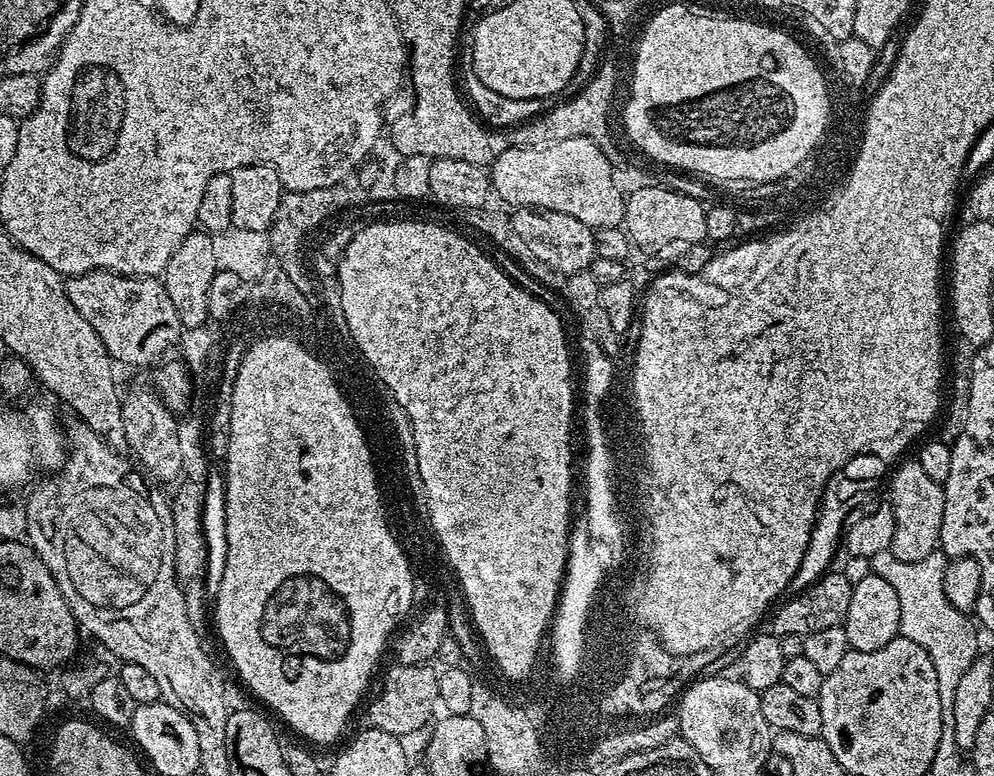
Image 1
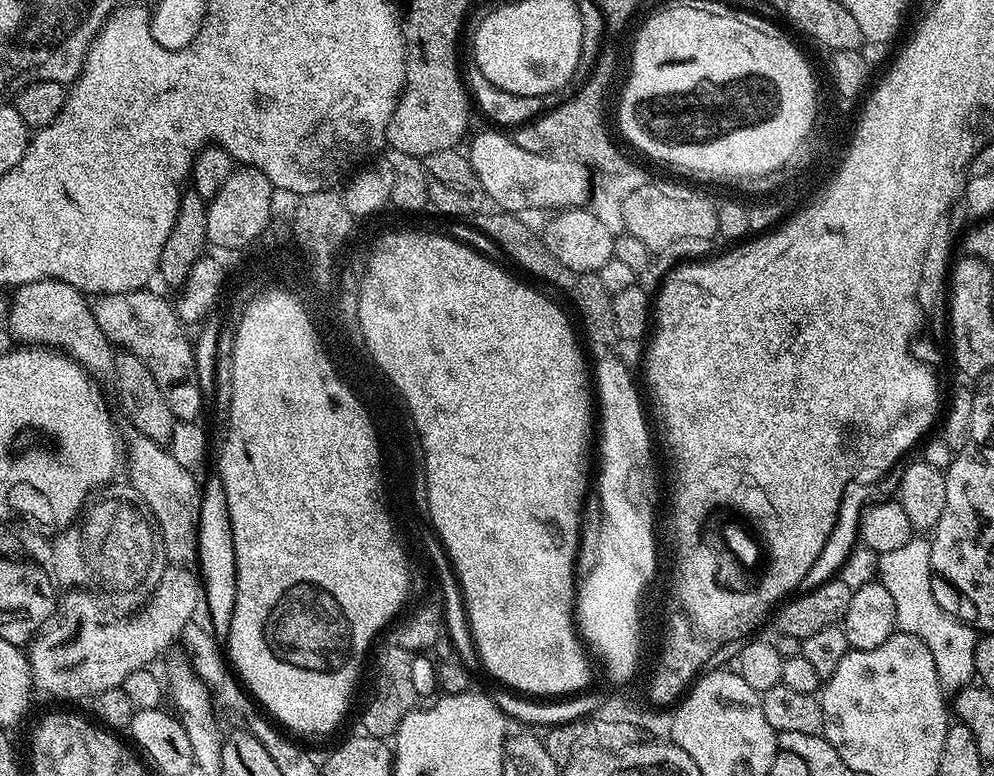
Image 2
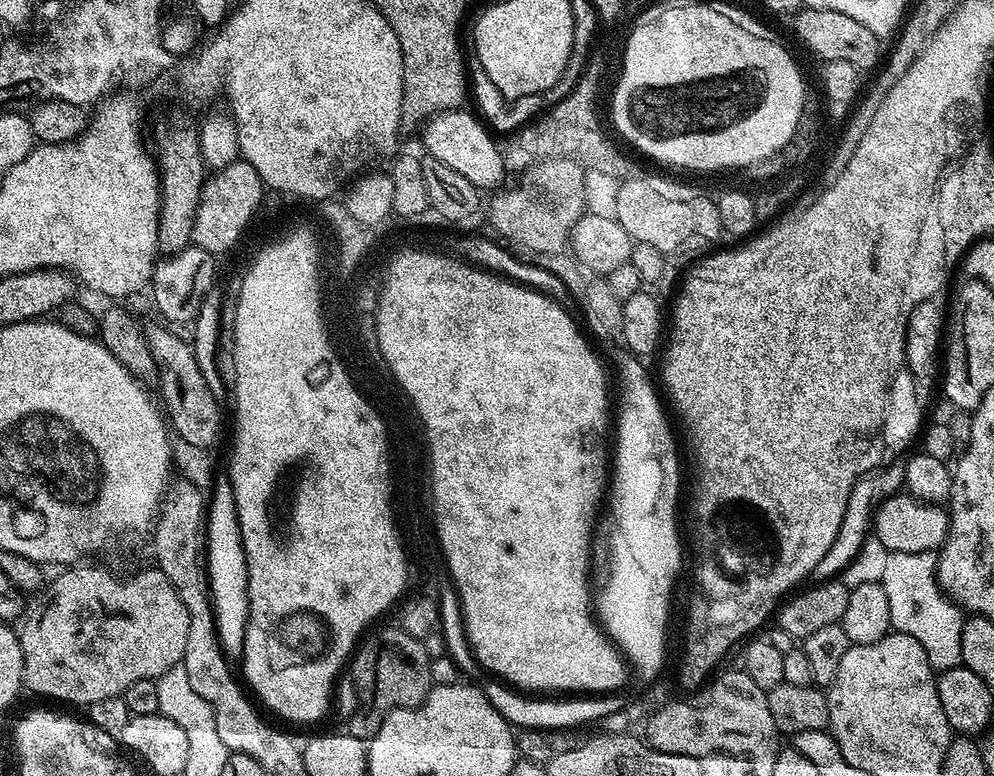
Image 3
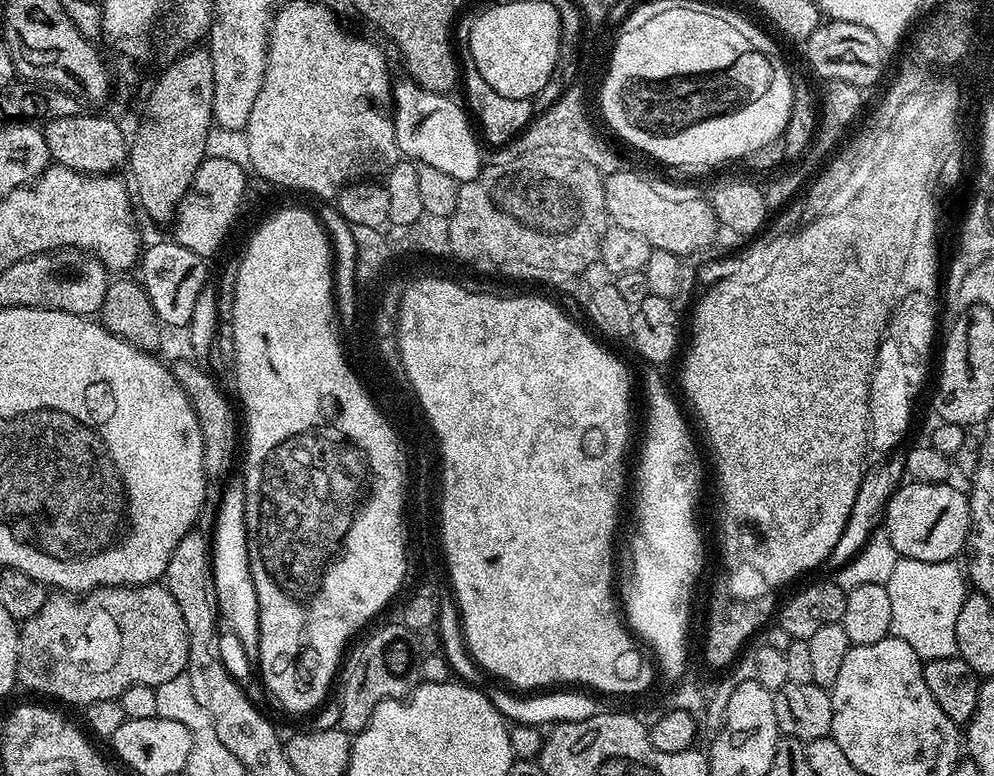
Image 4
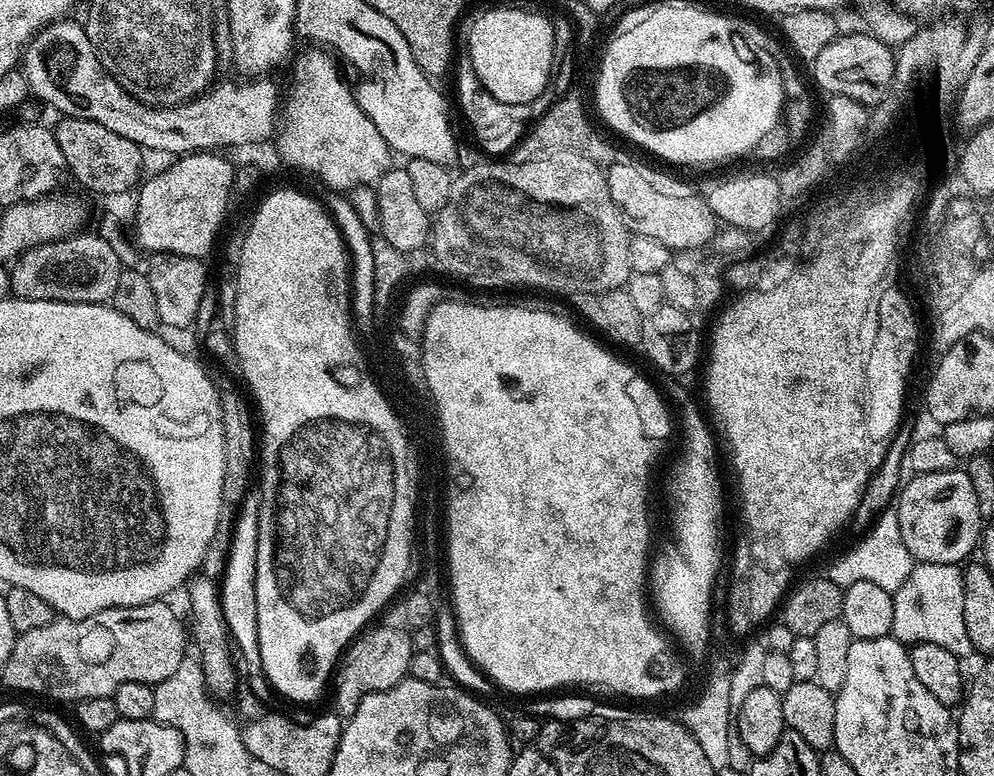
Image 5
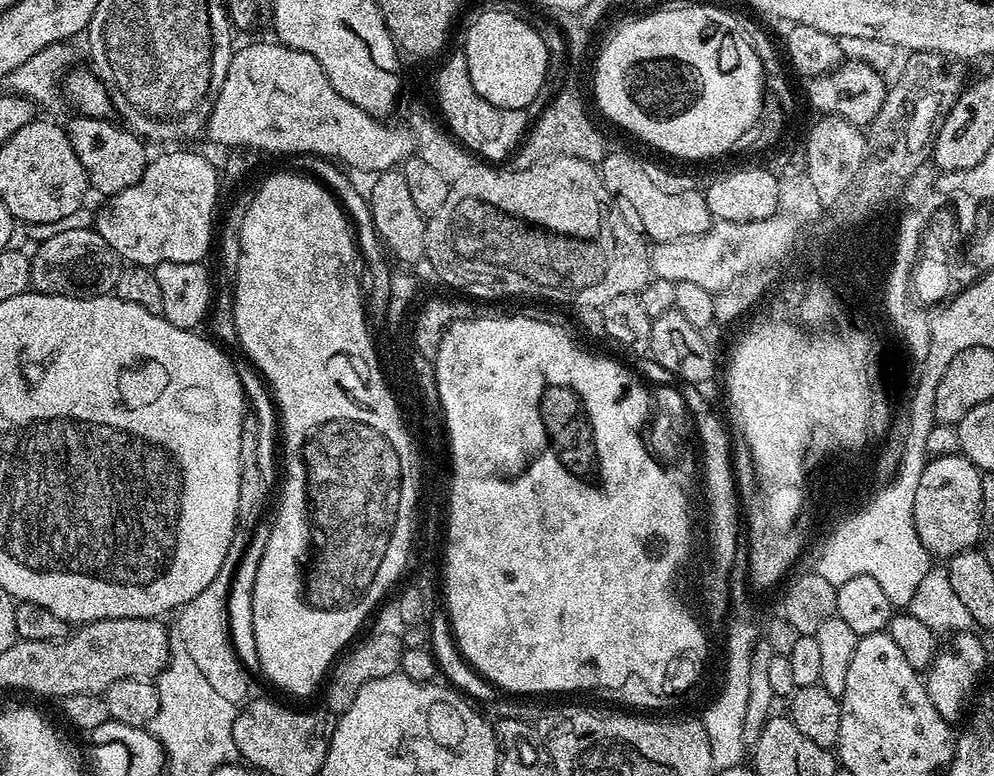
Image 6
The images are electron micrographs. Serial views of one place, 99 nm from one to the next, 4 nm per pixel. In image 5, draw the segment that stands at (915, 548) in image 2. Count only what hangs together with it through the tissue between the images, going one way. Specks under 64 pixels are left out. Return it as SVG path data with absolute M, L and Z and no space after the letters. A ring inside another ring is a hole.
M921 564L913 567L910 578L892 593L894 622L891 635L906 646L935 642L950 654L967 658L973 655L970 634L966 634L966 618L962 618L963 571L955 564Z

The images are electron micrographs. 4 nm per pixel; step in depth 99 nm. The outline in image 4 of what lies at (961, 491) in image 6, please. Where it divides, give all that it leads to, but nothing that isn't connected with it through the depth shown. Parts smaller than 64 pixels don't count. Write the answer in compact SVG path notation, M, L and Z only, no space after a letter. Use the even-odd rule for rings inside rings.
M904 482L889 499L882 519L882 531L890 538L897 557L918 562L956 560L965 551L970 530L968 497L952 485Z

